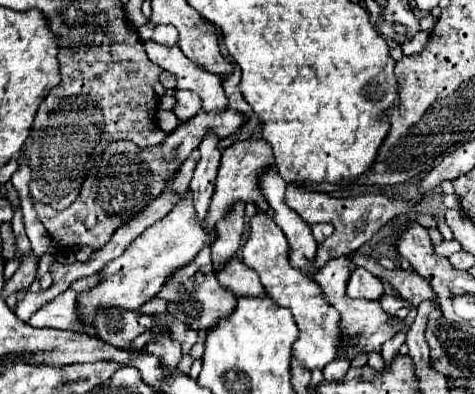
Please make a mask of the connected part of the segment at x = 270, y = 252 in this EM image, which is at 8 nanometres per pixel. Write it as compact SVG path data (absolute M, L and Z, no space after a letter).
M258 212L250 220L250 236L242 248L242 262L258 272L266 294L274 300L274 304L292 310L294 320L300 328L300 336L292 346L292 356L304 364L306 370L324 370L328 362L332 362L340 350L340 314L332 304L324 300L324 294L316 280L300 268L294 268L288 260L288 242L278 228L278 224L264 212Z

